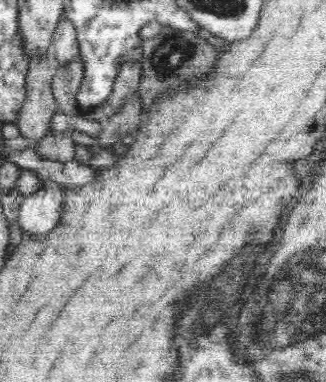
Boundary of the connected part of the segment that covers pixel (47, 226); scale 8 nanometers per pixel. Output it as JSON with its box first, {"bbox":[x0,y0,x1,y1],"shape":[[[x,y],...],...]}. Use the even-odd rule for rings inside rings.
{"bbox":[18,180,66,238],"shape":[[[42,180],[36,194],[24,197],[19,209],[18,224],[24,234],[32,233],[36,238],[42,232],[50,232],[60,223],[66,188],[53,180]]]}

